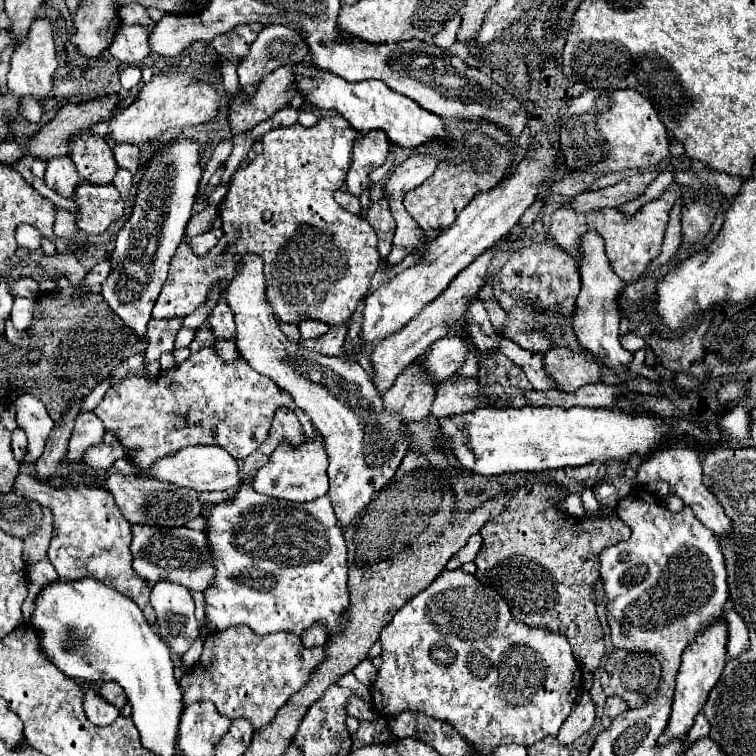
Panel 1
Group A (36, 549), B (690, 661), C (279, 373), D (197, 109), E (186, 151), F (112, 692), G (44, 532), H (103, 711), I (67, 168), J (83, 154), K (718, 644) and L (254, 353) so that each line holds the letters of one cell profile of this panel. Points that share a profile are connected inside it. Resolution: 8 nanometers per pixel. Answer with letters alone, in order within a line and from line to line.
A G
B K
C L
D
E
F
H
I
J

